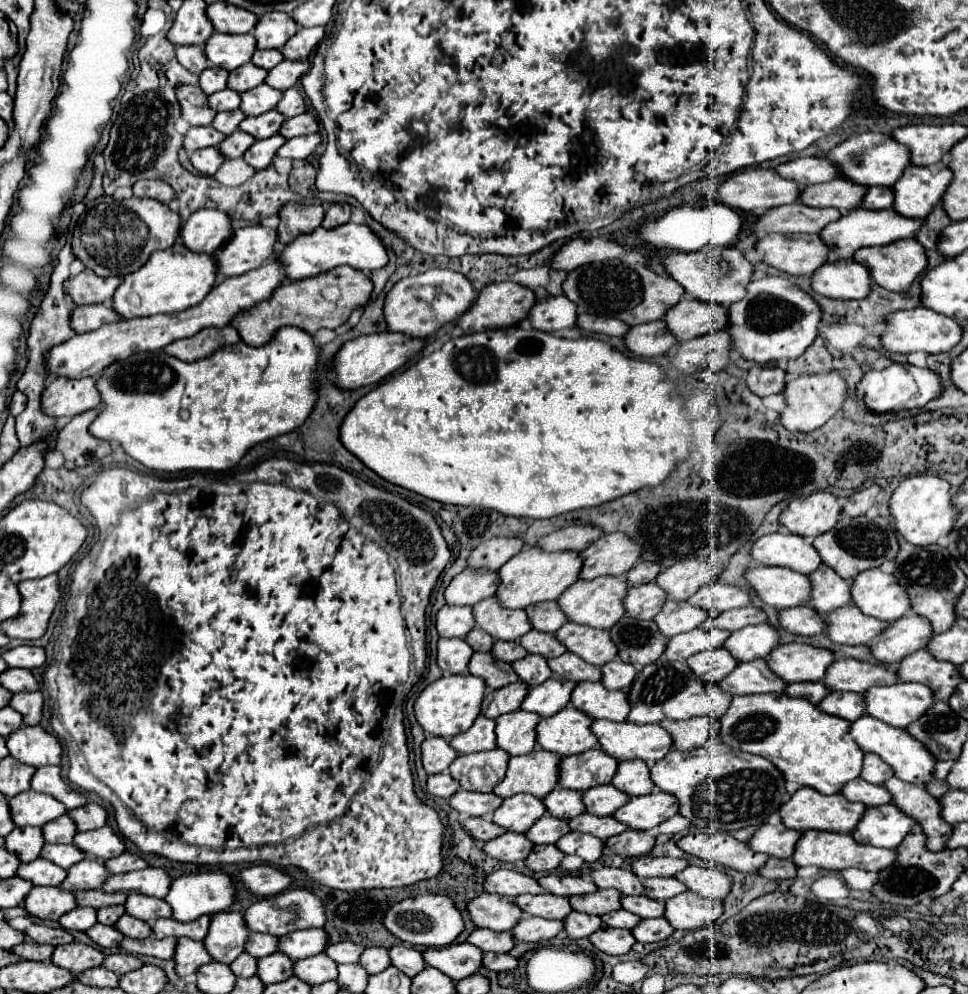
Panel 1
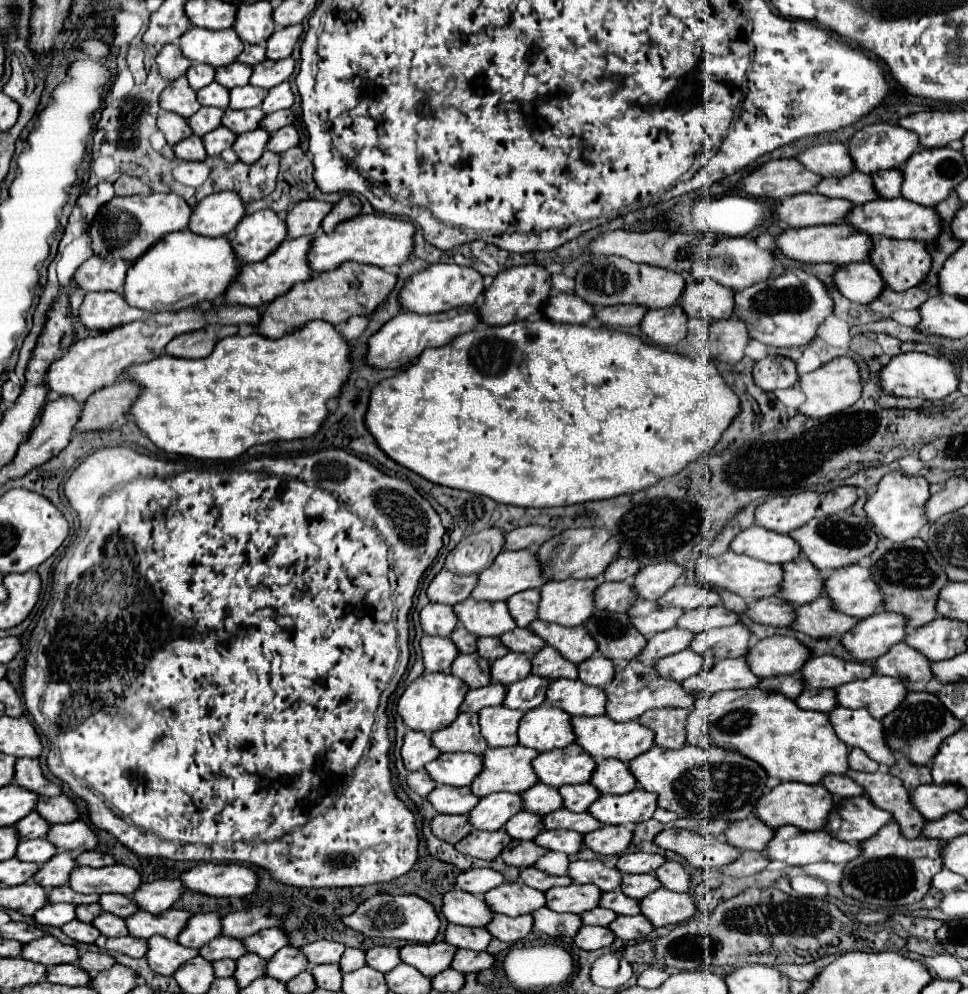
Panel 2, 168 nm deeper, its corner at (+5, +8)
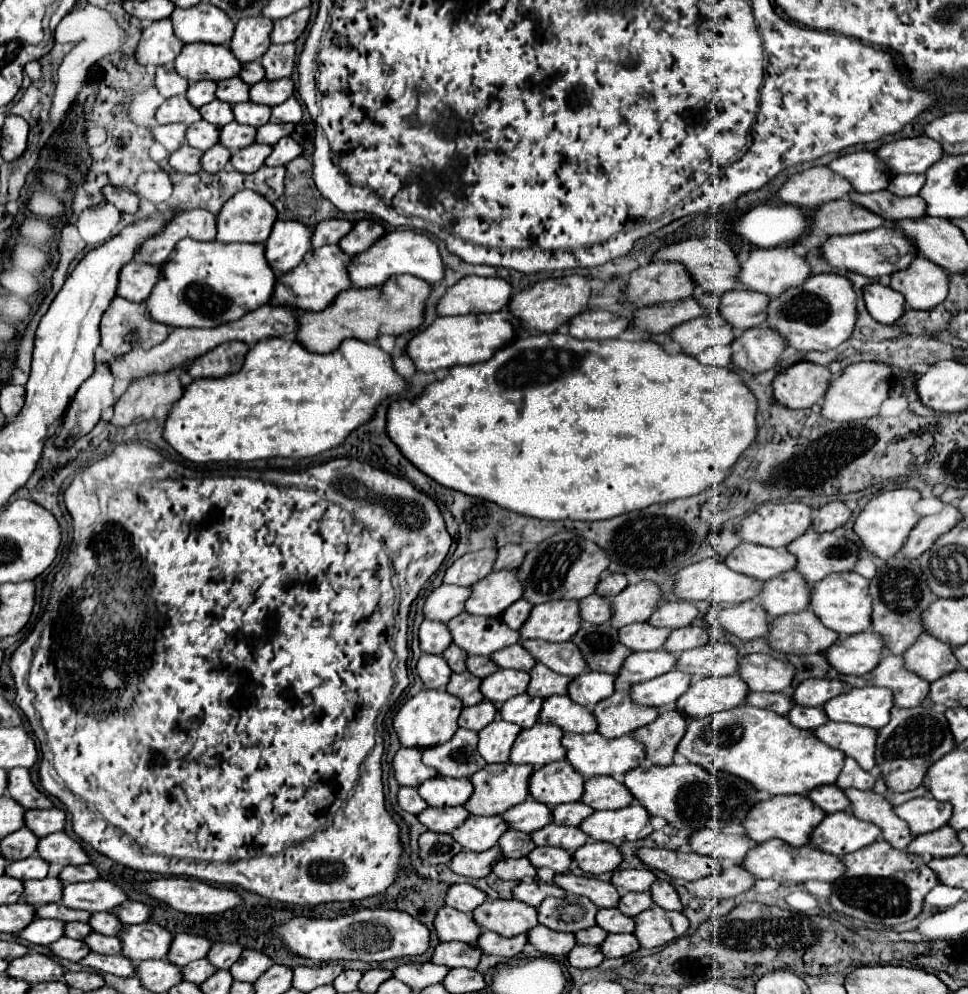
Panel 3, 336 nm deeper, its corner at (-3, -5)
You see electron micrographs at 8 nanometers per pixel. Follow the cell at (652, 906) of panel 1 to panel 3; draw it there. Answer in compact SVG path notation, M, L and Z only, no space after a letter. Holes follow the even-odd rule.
M617 907L615 909L601 909L597 913L597 925L605 931L609 931L609 929L629 929L631 933L635 931L633 917L621 915L621 911L617 911Z

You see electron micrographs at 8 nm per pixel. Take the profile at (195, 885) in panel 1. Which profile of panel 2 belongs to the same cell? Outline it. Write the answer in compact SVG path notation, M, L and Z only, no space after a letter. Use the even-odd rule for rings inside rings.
M155 880L155 882L145 882L141 884L131 900L135 902L137 908L147 910L151 914L161 914L165 910L169 910L185 892L185 888L181 886L181 880Z

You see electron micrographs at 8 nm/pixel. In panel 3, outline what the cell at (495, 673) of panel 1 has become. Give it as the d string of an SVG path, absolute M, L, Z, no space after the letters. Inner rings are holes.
M465 671L465 673L453 673L445 691L459 697L463 701L463 705L469 707L469 705L477 705L485 699L481 695L479 687L481 687L481 679L473 677L469 671Z

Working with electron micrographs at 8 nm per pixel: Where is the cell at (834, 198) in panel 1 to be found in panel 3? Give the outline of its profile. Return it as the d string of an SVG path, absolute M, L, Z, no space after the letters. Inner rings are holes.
M875 191L875 193L849 193L849 199L875 215L883 217L889 223L895 223L899 219L915 219L925 215L925 201L921 201L919 195L915 197L897 197L889 191Z

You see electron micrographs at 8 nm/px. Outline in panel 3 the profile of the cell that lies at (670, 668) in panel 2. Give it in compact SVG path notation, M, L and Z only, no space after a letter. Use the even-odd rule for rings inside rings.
M669 671L665 675L659 675L651 681L637 683L631 687L631 697L641 705L655 705L665 707L669 703L675 703L693 683L691 675L685 675L681 671Z

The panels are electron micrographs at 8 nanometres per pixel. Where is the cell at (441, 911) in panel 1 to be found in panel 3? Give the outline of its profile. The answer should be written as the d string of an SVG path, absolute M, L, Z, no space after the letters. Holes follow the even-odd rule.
M359 909L337 919L293 917L289 923L277 927L275 931L289 947L289 951L319 963L345 959L383 963L387 959L423 955L429 949L429 929L409 913L395 909Z

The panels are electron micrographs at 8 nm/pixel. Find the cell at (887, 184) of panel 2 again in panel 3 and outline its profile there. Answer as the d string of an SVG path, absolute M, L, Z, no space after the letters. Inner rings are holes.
M895 175L891 177L887 189L897 197L909 197L909 195L917 195L923 183L925 183L925 175ZM899 193L907 193L907 195L899 195Z

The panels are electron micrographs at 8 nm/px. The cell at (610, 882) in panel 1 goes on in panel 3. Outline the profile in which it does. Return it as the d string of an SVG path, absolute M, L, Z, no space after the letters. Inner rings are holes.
M563 873L555 877L555 885L563 887L565 891L573 895L585 895L597 907L617 907L619 903L619 893L611 883L601 881L599 877L593 875L573 875L573 873Z

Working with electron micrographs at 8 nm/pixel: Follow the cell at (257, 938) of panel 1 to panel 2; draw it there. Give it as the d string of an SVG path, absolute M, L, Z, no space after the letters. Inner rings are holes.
M213 938L211 942L207 942L205 946L199 948L199 956L203 956L209 962L221 960L221 958L231 958L237 960L241 958L241 954L245 954L245 950L241 950L241 942L233 940L233 938Z

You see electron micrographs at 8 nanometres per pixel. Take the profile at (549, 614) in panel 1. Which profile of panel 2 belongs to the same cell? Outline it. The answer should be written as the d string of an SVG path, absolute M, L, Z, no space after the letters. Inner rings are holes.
M531 588L525 592L517 592L507 600L507 608L509 614L513 616L513 620L517 622L519 628L527 626L529 622L533 622L537 618L537 602L539 602L539 590Z

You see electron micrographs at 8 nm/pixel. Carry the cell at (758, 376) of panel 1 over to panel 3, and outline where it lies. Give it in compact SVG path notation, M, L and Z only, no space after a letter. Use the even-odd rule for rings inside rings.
M801 361L783 371L773 379L773 397L789 409L807 409L819 403L829 385L829 371L821 365Z

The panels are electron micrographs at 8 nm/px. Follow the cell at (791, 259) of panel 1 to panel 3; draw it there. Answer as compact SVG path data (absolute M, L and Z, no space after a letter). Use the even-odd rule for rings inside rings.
M877 227L873 231L863 231L853 235L833 235L819 247L819 257L825 259L831 267L853 271L871 279L877 279L881 275L891 275L899 269L909 267L915 255L917 249L909 243L909 239L899 229L889 229L889 227Z

